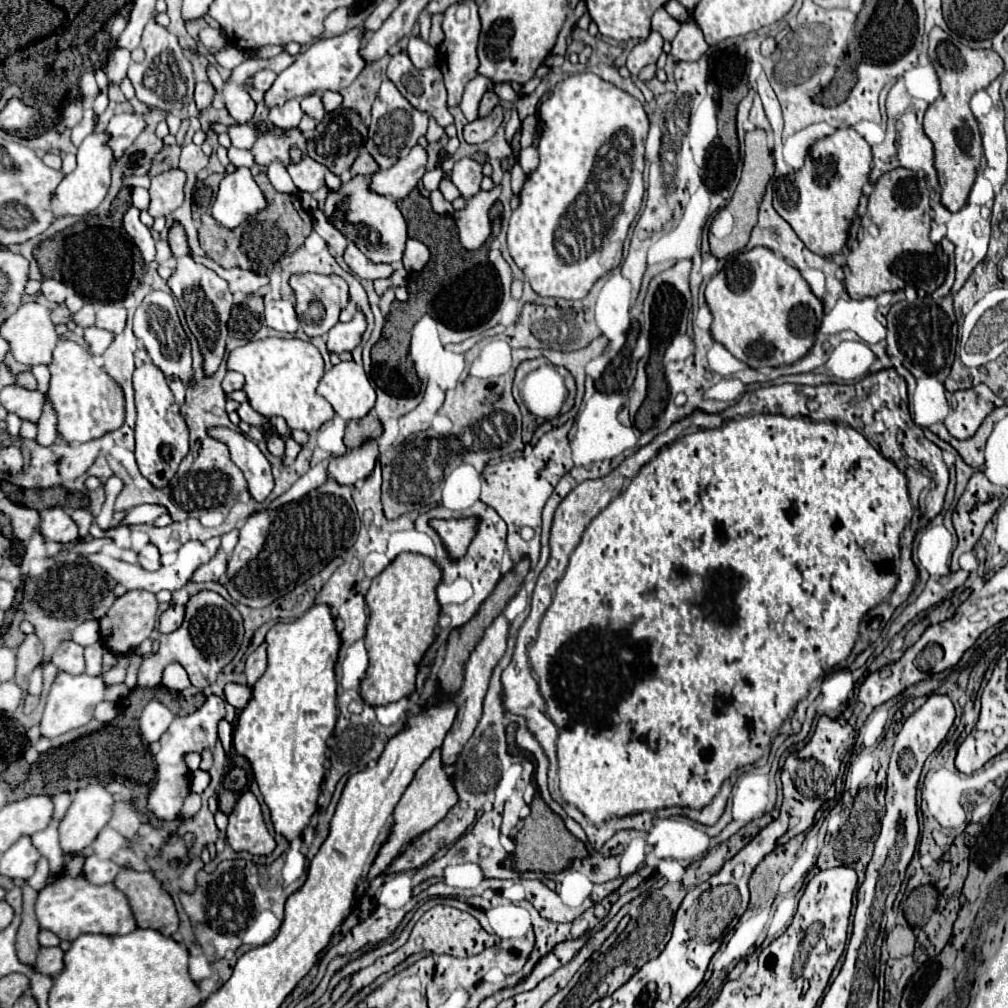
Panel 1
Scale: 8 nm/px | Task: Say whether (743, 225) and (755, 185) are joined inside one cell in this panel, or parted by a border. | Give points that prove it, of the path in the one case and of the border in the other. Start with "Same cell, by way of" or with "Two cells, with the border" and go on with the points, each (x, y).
Same cell, by way of (747, 205)

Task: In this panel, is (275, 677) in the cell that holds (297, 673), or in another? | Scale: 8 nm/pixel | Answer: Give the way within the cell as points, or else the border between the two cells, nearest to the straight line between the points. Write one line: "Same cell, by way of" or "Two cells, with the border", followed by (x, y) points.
Same cell, by way of (284, 669)

